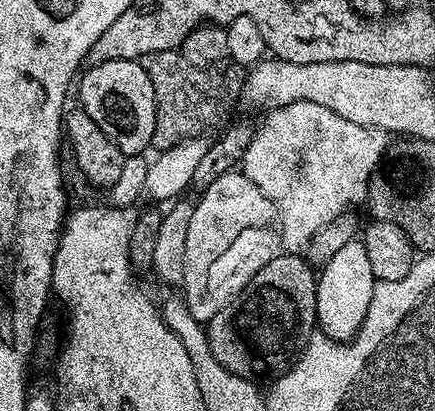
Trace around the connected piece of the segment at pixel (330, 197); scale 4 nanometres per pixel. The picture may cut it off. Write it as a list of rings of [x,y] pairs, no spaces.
[[[295,101],[281,109],[271,110],[265,117],[268,118],[264,126],[253,132],[252,142],[245,148],[242,172],[280,212],[280,243],[283,252],[299,254],[307,250],[323,228],[343,218],[348,213],[347,209],[359,197],[365,196],[368,182],[377,172],[376,164],[379,161],[381,164],[389,148],[390,137],[385,130],[355,125],[342,119],[336,114],[335,108],[319,101]]]

